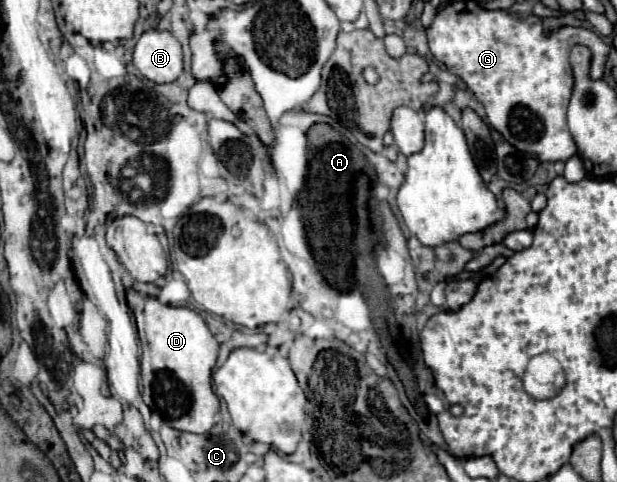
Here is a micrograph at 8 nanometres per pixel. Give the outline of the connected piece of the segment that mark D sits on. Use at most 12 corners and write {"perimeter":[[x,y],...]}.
{"perimeter":[[147,298],[143,402],[205,434],[219,342],[189,308]]}

